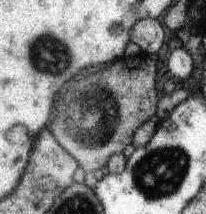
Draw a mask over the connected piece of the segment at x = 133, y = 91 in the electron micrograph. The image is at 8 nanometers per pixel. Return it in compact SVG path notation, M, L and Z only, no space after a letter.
M140 54L115 60L103 71L71 81L71 85L67 85L63 93L59 93L59 97L55 99L49 128L57 138L58 144L78 161L82 169L100 174L105 171L109 159L114 154L121 153L127 145L132 143L135 131L145 121L156 115L159 97L157 97L158 89L155 81L157 81L157 63L148 55Z

